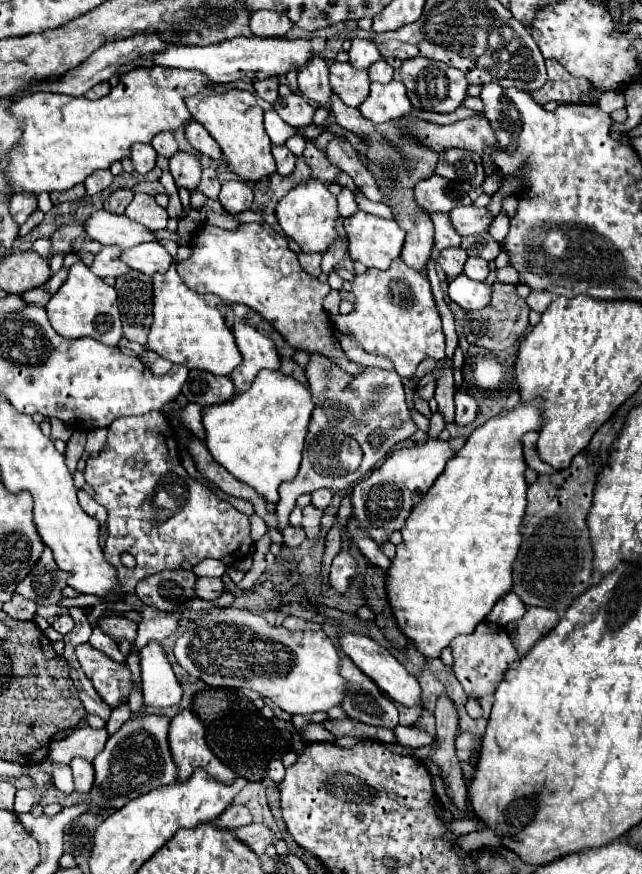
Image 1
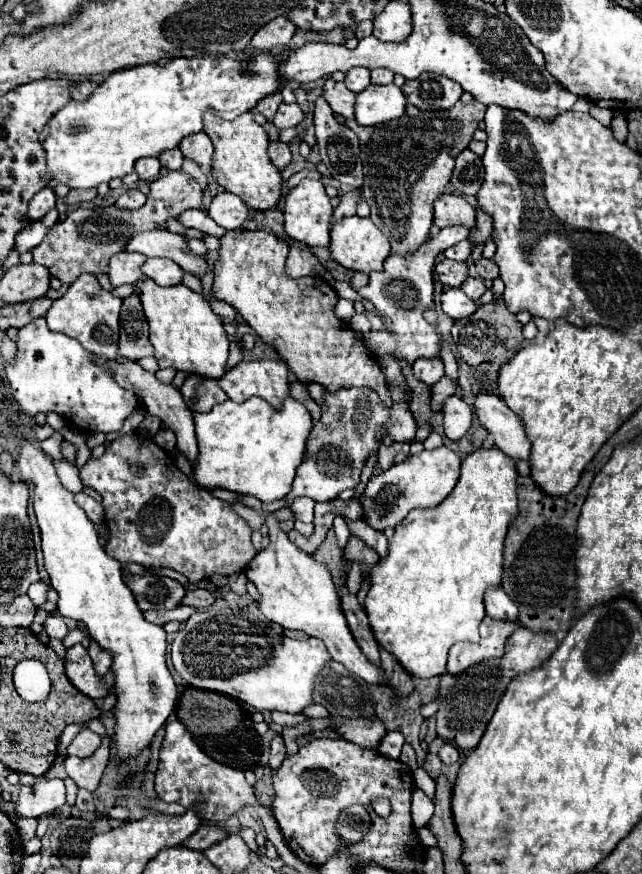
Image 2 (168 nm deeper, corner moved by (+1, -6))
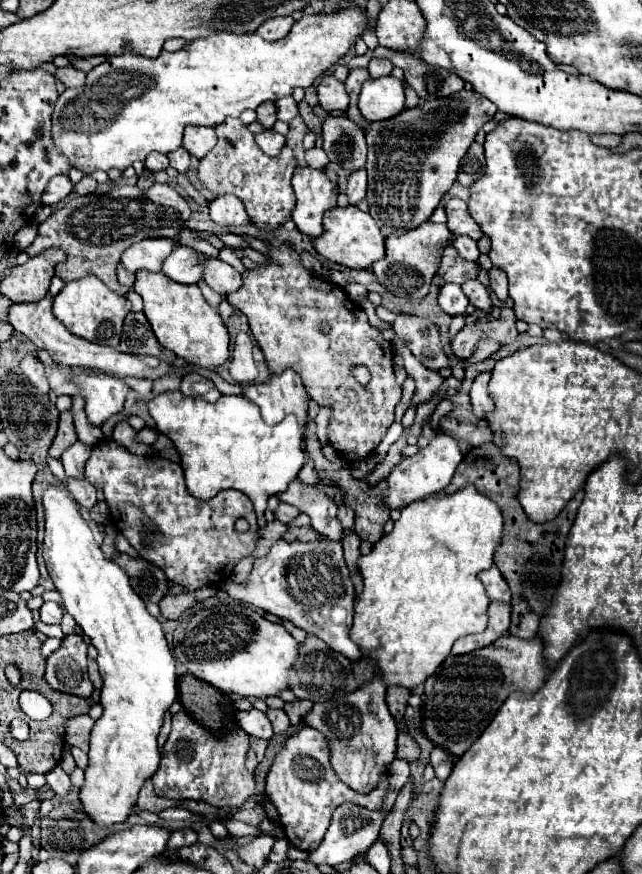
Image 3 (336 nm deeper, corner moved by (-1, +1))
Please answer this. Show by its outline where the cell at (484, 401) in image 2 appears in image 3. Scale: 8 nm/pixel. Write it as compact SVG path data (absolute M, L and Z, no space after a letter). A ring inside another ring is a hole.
M480 373L470 389L470 399L472 399L472 407L474 407L474 415L478 417L480 423L486 423L486 415L494 409L494 401L488 393L488 381L490 381L490 373Z

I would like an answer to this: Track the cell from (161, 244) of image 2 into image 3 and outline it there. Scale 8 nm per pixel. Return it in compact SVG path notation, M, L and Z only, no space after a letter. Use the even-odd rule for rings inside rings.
M200 257L200 267L204 269L202 273L204 273L204 281L216 291L216 293L220 293L222 297L226 297L228 293L232 293L232 291L236 291L240 285L242 285L242 277L240 277L240 273L232 267L232 265L228 265L228 263L224 263L222 259L218 259L218 257Z

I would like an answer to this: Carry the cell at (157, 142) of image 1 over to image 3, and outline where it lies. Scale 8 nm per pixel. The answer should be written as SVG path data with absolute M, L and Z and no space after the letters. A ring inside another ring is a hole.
M178 147L176 151L172 151L172 153L168 155L168 159L170 159L170 165L172 165L178 173L184 173L184 171L190 169L190 155L188 155L188 151L186 151L184 147Z

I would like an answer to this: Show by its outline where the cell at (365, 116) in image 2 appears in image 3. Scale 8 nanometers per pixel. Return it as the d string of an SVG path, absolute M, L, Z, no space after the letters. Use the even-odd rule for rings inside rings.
M392 75L366 79L360 91L358 109L366 121L394 117L404 109L404 83Z

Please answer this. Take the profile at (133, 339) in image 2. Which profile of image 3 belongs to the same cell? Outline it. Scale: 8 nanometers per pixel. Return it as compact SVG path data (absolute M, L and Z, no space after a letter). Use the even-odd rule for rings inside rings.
M130 311L124 319L122 341L116 349L120 349L122 353L130 353L130 355L154 355L168 363L172 363L176 359L176 355L172 351L158 345L146 315L134 313L134 311Z

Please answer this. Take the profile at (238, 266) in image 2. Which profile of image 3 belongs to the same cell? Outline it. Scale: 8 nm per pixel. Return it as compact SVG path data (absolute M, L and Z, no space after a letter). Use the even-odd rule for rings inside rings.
M288 243L270 245L266 265L246 269L242 279L244 285L236 293L230 293L226 301L248 317L250 331L264 351L270 373L292 367L302 377L308 395L318 405L332 407L328 441L340 451L338 455L346 461L366 459L392 425L394 407L402 397L392 371L392 343L368 323L364 309L340 287L306 271L298 253ZM322 323L330 325L328 333L320 331ZM360 365L372 375L370 387L358 385L352 373Z

